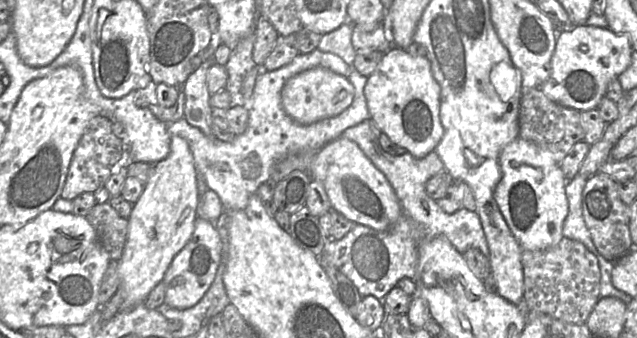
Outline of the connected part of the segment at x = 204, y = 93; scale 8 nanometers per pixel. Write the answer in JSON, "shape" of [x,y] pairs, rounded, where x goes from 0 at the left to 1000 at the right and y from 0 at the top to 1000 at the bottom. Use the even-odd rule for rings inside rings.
{"shape":[[[342,95],[333,98],[331,124],[319,157],[319,186],[295,225],[286,257],[290,275],[287,352],[325,402],[334,396],[331,278],[325,260],[323,219],[328,198],[336,189],[336,157],[347,130]]]}

